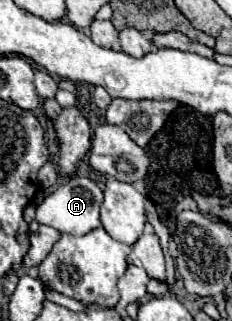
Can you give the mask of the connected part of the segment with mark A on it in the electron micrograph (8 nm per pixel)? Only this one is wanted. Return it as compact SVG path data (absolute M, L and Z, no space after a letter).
M74 176L74 178L66 180L56 192L46 196L36 206L36 222L52 226L58 232L68 232L68 234L74 234L74 236L84 236L84 234L92 232L94 228L102 226L100 224L100 216L98 216L102 200L104 200L104 196L102 196L102 190L96 186L96 182L92 182L90 178Z

